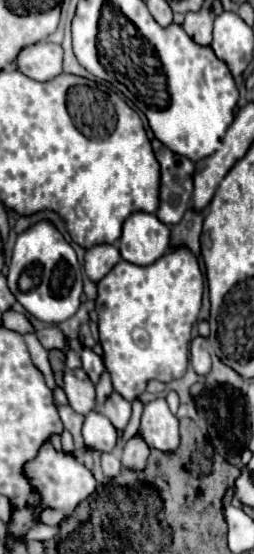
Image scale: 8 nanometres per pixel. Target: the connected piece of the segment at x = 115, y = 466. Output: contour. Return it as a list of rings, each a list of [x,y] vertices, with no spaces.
[[[101,453],[101,467],[107,477],[115,477],[121,471],[121,459],[115,453]]]

